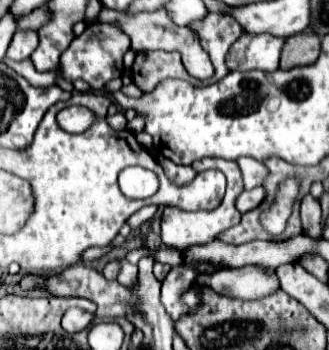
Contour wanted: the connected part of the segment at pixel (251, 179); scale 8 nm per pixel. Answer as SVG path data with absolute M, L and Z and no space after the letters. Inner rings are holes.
M240 157L236 163L238 163L240 169L242 169L244 189L254 189L254 187L258 187L258 185L262 183L262 179L266 177L266 173L268 173L266 167L264 167L260 161L252 159L252 157Z

